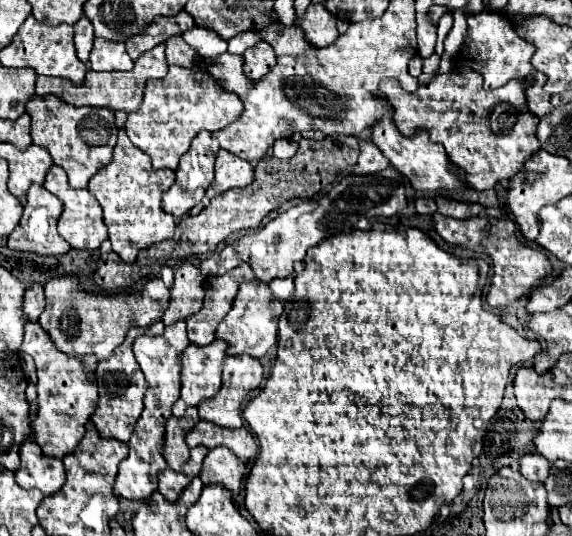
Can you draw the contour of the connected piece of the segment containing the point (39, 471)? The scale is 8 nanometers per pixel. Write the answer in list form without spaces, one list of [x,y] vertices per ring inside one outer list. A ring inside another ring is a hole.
[[[34,440],[22,442],[20,460],[20,468],[16,470],[18,486],[26,490],[38,488],[44,496],[50,496],[64,486],[66,472],[62,460],[44,456]]]

